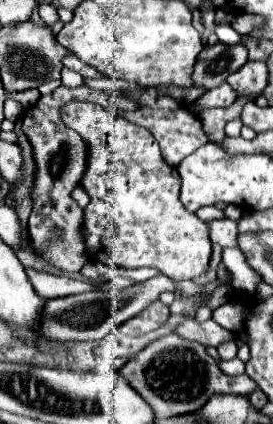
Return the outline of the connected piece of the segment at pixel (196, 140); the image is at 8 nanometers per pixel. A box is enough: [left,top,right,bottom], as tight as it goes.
[114,88,208,166]

